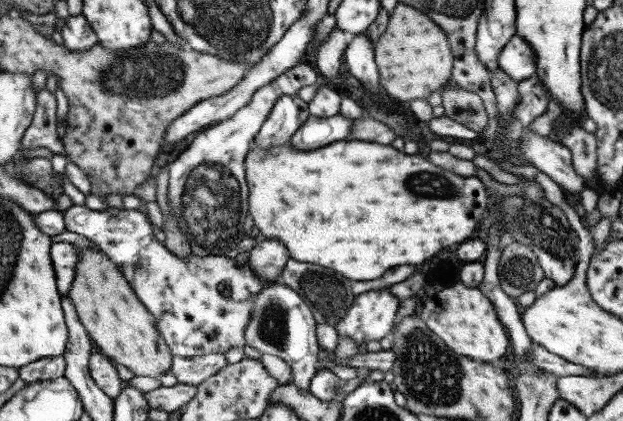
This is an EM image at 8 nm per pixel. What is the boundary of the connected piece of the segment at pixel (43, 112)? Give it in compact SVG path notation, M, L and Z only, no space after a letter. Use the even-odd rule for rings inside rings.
M44 87L37 92L36 112L22 138L21 150L47 148L64 157L66 152L56 131L56 124L56 97Z

